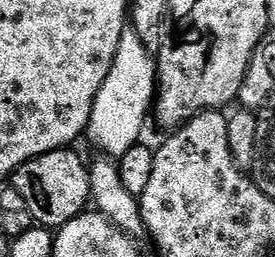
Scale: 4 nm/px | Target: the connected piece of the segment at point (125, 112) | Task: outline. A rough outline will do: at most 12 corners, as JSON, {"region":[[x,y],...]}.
{"region":[[121,34],[86,139],[120,158],[144,139],[157,60]]}

